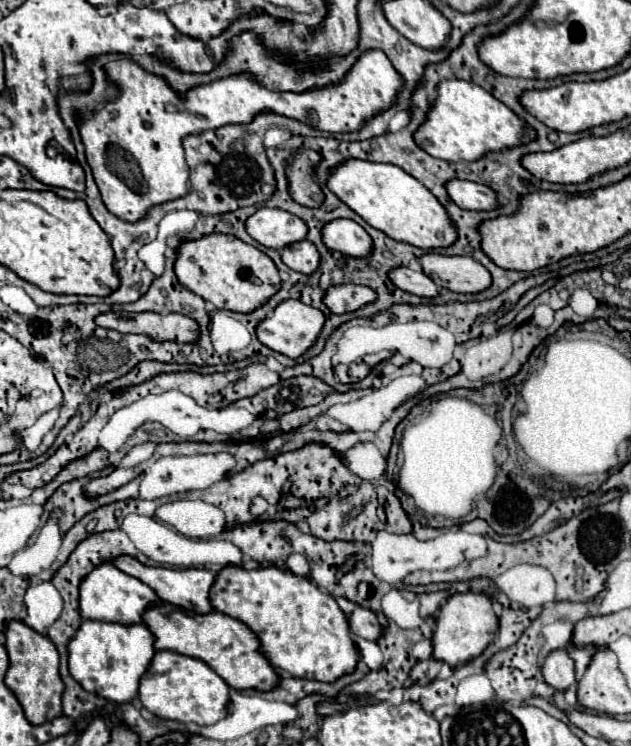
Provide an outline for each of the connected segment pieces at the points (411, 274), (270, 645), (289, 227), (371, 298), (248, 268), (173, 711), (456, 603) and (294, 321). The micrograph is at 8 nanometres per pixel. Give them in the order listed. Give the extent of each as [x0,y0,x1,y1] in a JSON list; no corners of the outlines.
[[389,268,439,298],[211,566,359,682],[247,208,307,250],[323,284,375,314],[175,234,281,314],[139,650,229,726],[433,594,497,668],[257,300,325,360]]

